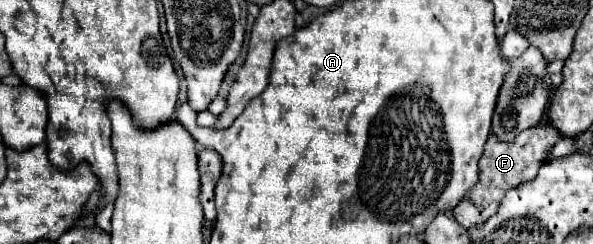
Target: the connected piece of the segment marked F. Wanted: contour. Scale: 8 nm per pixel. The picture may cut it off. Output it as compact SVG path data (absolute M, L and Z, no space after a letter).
M539 122L537 126L531 126L517 134L517 138L513 138L511 142L501 142L495 134L491 134L485 144L485 152L479 160L479 184L453 208L455 220L465 228L473 228L487 222L489 216L495 214L507 190L517 188L537 176L537 170L541 168L541 164L545 162L559 138L561 132L557 132L557 128L551 126L551 122Z

